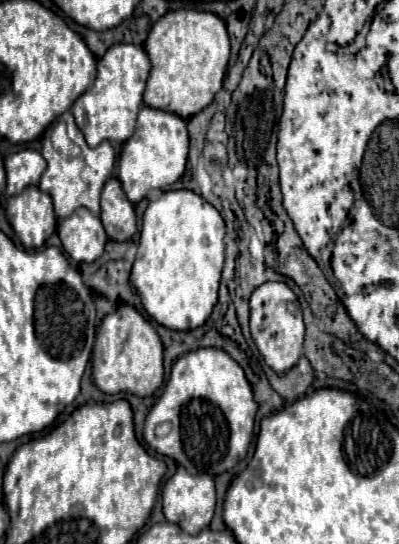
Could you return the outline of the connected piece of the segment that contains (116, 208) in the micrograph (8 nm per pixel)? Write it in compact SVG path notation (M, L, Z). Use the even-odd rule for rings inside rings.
M110 179L102 189L100 219L112 241L128 241L136 233L134 205L126 199L118 179Z

